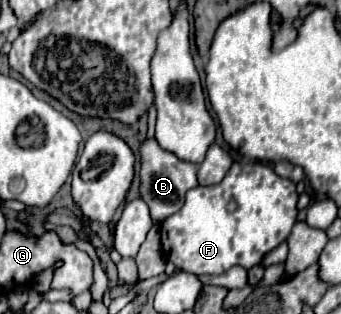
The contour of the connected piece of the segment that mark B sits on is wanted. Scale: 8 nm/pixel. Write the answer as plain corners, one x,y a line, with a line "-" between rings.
155,140
141,144
141,198
155,210
181,210
187,190
199,186
197,166
179,160
175,154
163,150

